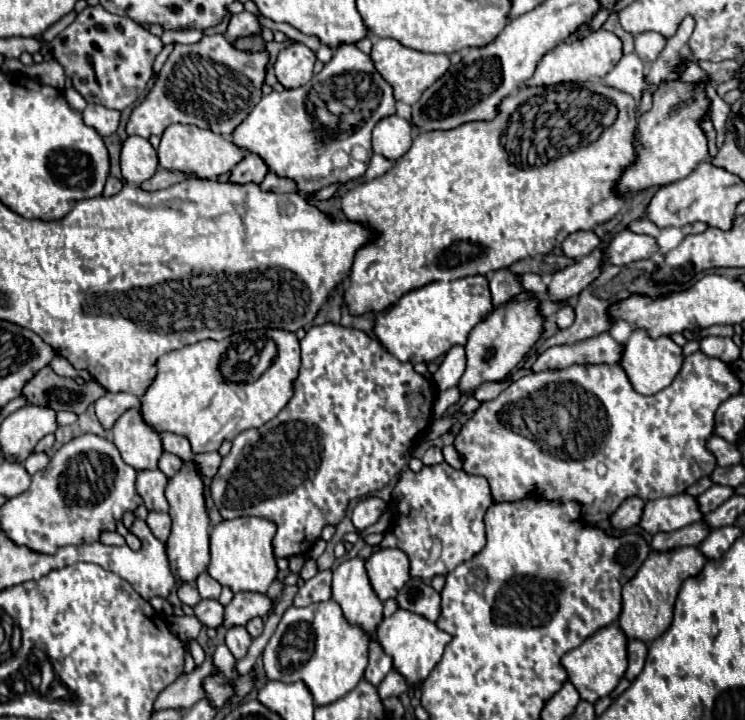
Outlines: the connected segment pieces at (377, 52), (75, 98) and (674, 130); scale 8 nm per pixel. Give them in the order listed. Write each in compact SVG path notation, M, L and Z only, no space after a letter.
M373 38L373 52L371 58L375 62L377 72L393 86L395 90L395 98L399 102L405 104L415 104L423 90L427 90L433 82L437 82L449 68L451 68L451 60L445 54L427 54L427 52L419 52L413 48L407 48L403 44L399 44L393 38Z
M72 86L64 91L64 96L71 108L75 110L82 112L87 106L85 99Z
M709 78L703 82L697 82L691 86L689 82L677 80L665 80L657 84L653 92L653 108L639 118L637 128L637 152L639 160L623 172L617 190L625 196L633 196L649 186L655 184L671 184L677 180L687 178L699 162L707 160L707 136L701 128L701 122L705 120L707 112L711 112L711 100L707 96Z

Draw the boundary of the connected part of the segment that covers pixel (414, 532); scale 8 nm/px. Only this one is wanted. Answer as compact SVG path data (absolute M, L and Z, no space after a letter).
M447 462L423 468L421 472L403 470L395 486L393 498L399 502L399 512L393 526L387 530L381 548L401 548L411 560L411 576L429 580L437 574L449 574L461 562L471 560L485 546L483 516L493 504L491 488L483 476L473 476L451 468Z

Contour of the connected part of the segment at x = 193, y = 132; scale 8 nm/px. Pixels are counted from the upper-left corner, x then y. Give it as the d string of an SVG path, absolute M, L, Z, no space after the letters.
M171 124L163 132L157 154L159 154L161 168L191 172L199 178L209 178L209 180L215 180L221 174L231 172L245 156L243 150L235 142L225 140L221 134L215 134L215 132L203 130L203 128L195 128L195 126L185 126L185 124Z

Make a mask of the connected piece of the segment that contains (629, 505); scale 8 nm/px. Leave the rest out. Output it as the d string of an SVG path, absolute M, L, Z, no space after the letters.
M633 496L633 498L627 498L621 506L619 506L619 512L615 512L615 516L611 516L611 522L615 528L631 528L635 524L639 524L641 516L643 516L643 508L645 508L645 502L643 498L639 496Z

